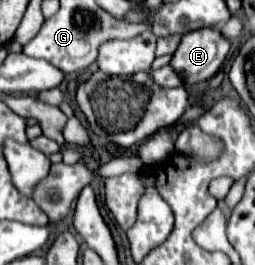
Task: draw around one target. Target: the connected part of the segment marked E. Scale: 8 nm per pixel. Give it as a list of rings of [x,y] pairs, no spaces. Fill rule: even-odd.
[[[218,27],[196,29],[186,33],[170,61],[178,75],[188,83],[198,83],[214,77],[230,51],[230,41]]]

